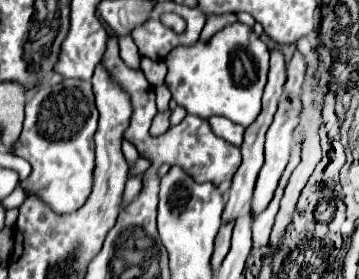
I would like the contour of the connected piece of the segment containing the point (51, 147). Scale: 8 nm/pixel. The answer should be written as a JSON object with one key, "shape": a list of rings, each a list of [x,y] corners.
{"shape":[[[64,80],[58,86],[42,86],[26,102],[26,118],[22,134],[16,142],[16,156],[30,162],[32,174],[20,186],[30,194],[38,194],[54,212],[66,214],[78,210],[92,190],[92,170],[94,170],[94,132],[98,124],[98,110],[94,106],[92,84],[86,80]]]}

